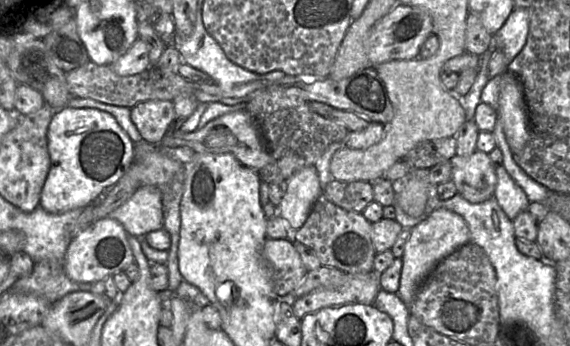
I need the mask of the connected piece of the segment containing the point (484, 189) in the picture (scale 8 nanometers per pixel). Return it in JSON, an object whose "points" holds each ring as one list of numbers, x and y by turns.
{"points":[[476,150,469,156,455,155,450,162,457,194,471,203,481,203,494,196,497,177,487,153]]}

